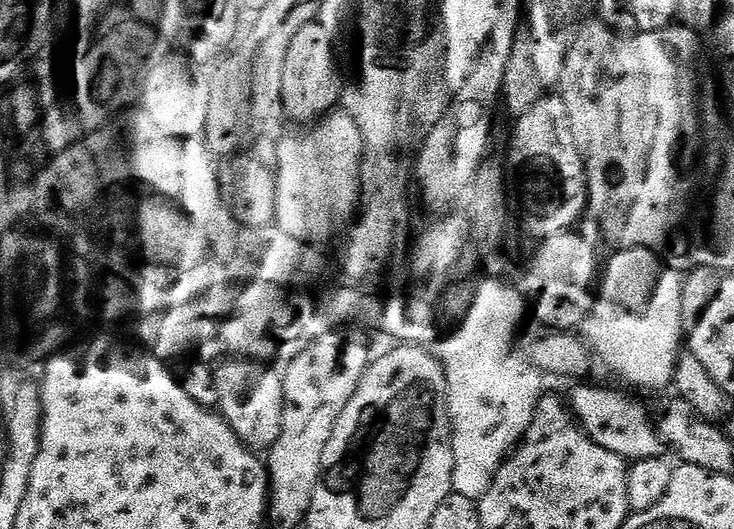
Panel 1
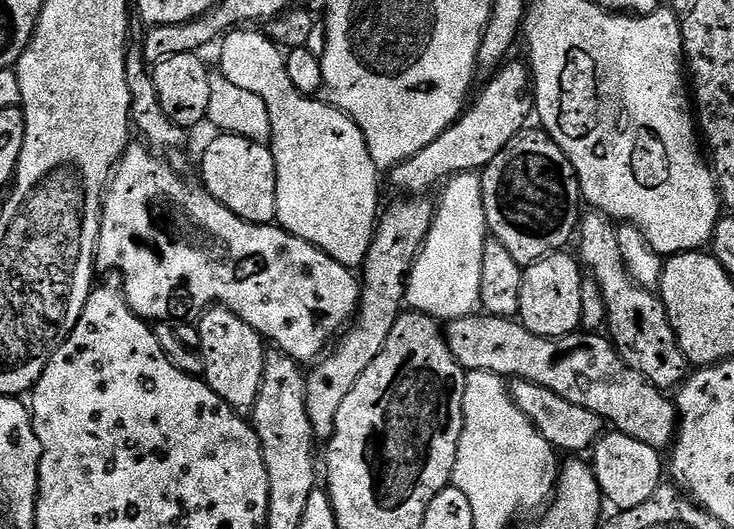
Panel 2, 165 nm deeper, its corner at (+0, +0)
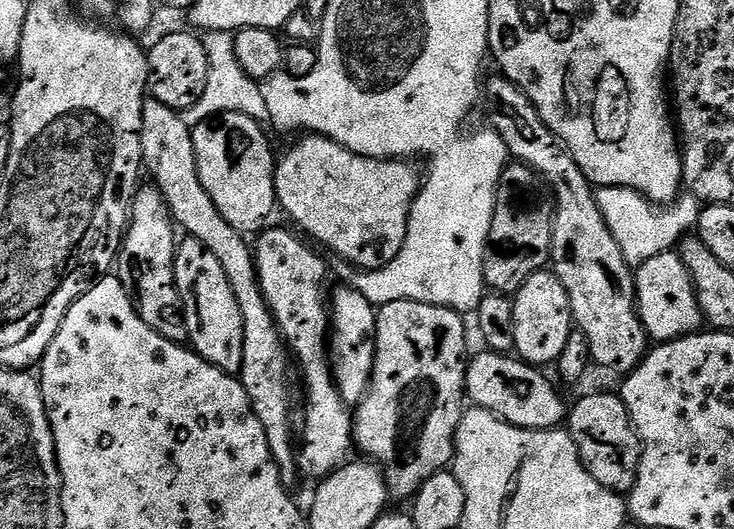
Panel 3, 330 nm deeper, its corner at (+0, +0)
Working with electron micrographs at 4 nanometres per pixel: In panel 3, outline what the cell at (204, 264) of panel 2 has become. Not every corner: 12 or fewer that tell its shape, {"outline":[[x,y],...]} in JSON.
{"outline":[[355,286],[330,296],[330,363],[340,397],[364,401],[377,309]]}

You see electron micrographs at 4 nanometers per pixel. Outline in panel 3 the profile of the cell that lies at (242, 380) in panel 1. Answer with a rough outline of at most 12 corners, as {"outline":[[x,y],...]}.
{"outline":[[176,246],[188,344],[239,374],[246,334],[222,262]]}

